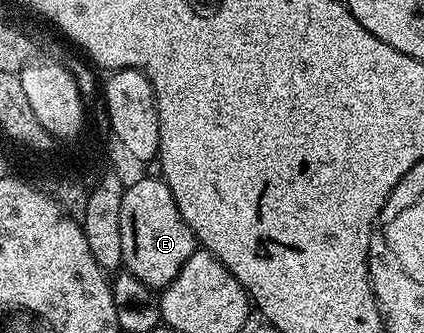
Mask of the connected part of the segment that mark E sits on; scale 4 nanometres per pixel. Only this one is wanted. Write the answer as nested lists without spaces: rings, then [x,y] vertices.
[[[139,178],[134,185],[127,187],[122,194],[120,206],[120,246],[122,247],[122,263],[125,271],[136,274],[140,282],[144,282],[152,289],[161,290],[180,274],[184,262],[196,251],[194,232],[184,222],[176,202],[172,198],[172,190],[165,180],[147,180]]]

